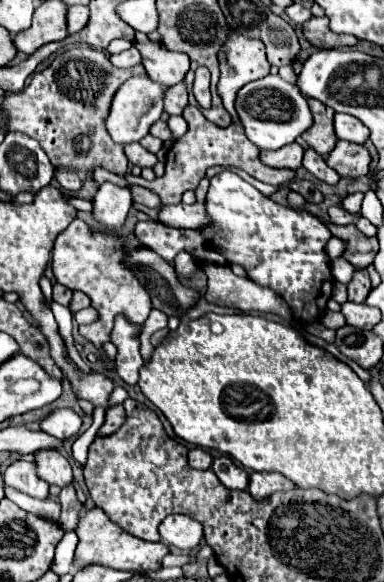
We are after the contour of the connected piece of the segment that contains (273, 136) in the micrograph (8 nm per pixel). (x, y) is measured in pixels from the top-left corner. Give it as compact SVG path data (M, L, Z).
M268 74L260 80L246 84L238 92L236 112L240 116L246 136L262 150L278 150L294 142L312 124L312 112L296 84L282 80L278 74Z

